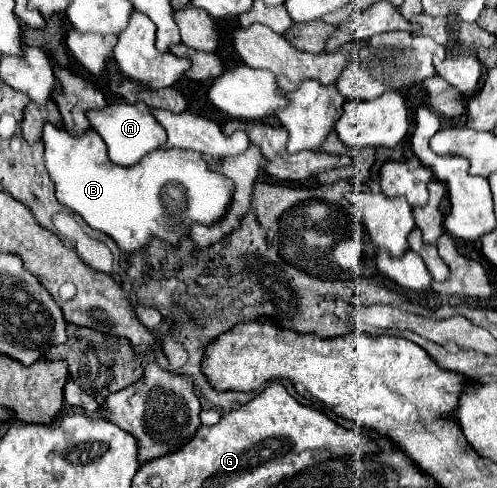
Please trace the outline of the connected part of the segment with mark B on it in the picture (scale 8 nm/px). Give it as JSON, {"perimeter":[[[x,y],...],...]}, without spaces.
{"perimeter":[[[46,124],[42,140],[46,148],[46,168],[56,188],[56,200],[82,216],[90,228],[106,232],[110,238],[114,238],[124,254],[144,250],[152,240],[162,240],[166,246],[178,248],[180,240],[190,234],[194,224],[212,226],[220,222],[230,208],[230,198],[234,198],[234,186],[230,186],[230,180],[218,170],[212,170],[212,158],[202,158],[198,152],[160,148],[148,154],[136,166],[122,168],[110,162],[106,144],[94,130],[88,130],[82,136],[70,136],[66,130],[58,130],[54,124]]]}

